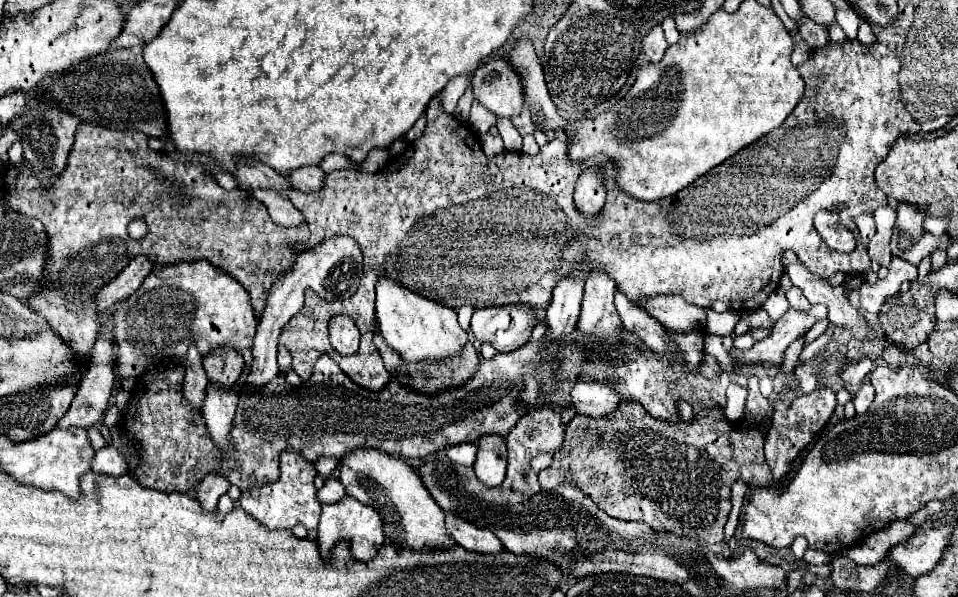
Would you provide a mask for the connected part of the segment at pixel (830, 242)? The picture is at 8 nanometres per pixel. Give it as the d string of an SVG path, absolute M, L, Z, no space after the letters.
M830 208L818 213L814 219L814 226L830 249L840 253L848 253L854 249L856 245L854 235L841 222L838 208Z

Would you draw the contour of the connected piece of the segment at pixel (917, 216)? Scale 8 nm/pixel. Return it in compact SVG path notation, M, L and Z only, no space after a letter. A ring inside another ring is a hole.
M898 203L896 209L896 229L898 229L898 237L910 237L914 243L922 239L922 235L926 233L924 229L924 219L928 217L928 211L916 207L916 205L908 205L908 203Z

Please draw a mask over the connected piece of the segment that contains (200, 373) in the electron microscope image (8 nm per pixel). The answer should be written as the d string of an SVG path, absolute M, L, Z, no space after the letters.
M190 345L188 347L188 353L186 353L186 377L184 377L184 397L186 401L200 411L202 407L202 401L204 401L204 393L206 393L206 385L208 385L208 377L204 373L204 367L202 367L202 357L196 349L196 345Z

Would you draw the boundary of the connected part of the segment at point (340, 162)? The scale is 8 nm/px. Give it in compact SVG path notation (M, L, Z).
M330 153L328 157L324 157L324 161L318 167L324 173L332 173L336 169L352 169L352 171L358 171L356 163L352 159L348 159L346 155L340 155L340 153Z

